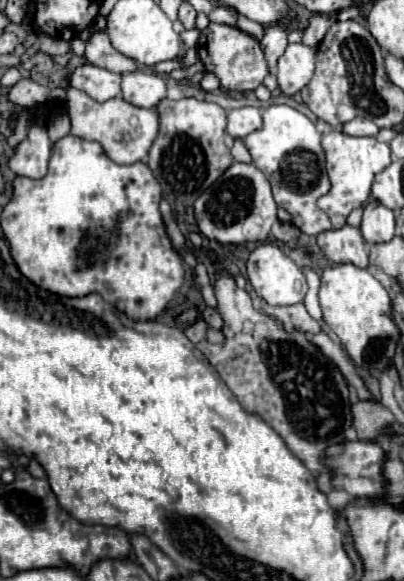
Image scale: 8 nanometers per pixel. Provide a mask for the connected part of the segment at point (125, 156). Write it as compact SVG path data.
M68 87L66 93L66 105L68 105L68 115L72 123L72 135L96 141L102 145L104 153L120 165L132 165L136 161L146 161L148 149L152 147L152 141L158 133L158 115L154 109L140 109L130 103L126 103L122 97L108 99L104 103L92 99L80 89Z

